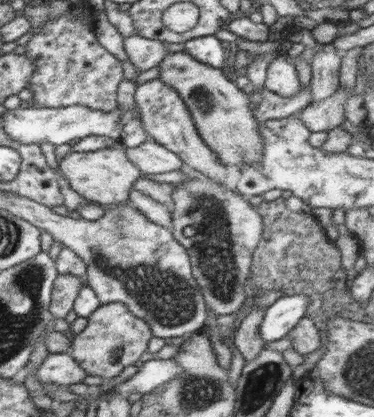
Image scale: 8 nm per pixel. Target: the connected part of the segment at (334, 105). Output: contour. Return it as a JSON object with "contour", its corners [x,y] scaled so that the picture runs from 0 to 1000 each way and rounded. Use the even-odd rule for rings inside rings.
{"contour":[[[917,204],[877,233],[874,240],[858,240],[848,252],[821,266],[799,269],[794,281],[805,285],[810,302],[826,309],[826,317],[880,317],[922,290],[920,252],[925,249],[930,221]]]}

